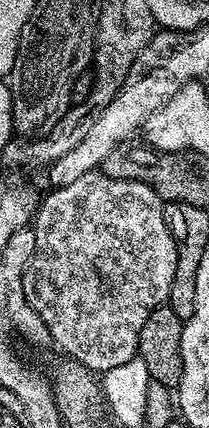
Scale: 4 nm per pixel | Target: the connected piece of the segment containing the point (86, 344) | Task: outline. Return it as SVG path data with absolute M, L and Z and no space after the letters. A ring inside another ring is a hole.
M100 169L87 172L79 176L72 184L50 189L50 194L40 199L37 213L33 215L31 229L35 236L35 252L23 272L23 296L27 296L27 304L43 320L47 328L52 345L57 345L64 357L74 358L79 364L94 372L104 372L116 368L119 364L137 357L139 348L139 332L143 328L147 316L155 312L155 308L166 305L171 292L171 280L175 280L175 264L177 263L177 249L175 240L169 231L165 219L165 203L155 193L151 186L135 180L115 180L111 176L101 173Z

